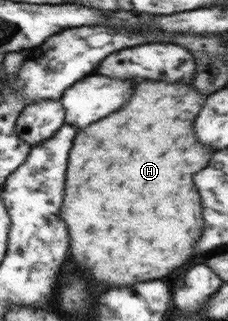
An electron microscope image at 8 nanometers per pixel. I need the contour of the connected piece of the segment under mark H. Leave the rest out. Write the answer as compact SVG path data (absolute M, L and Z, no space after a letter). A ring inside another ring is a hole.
M145 80L143 84L135 86L135 96L127 106L117 110L113 116L107 116L105 120L91 124L89 128L77 132L71 147L67 166L67 182L65 182L65 200L61 206L61 218L65 220L71 236L71 258L83 274L89 274L87 278L97 284L97 286L129 286L135 282L145 282L145 280L159 280L167 274L171 274L175 268L183 266L195 250L195 242L201 238L203 230L203 216L201 216L201 204L199 204L199 192L193 184L193 174L197 174L205 164L209 164L211 152L205 152L201 144L197 144L197 138L193 134L193 118L201 110L203 96L199 92L193 92L191 84L157 84L153 80Z

